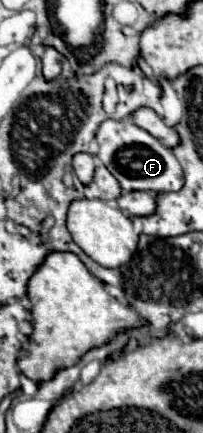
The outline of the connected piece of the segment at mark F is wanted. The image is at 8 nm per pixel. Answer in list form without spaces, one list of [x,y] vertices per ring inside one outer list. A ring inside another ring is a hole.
[[[106,120],[96,132],[98,158],[110,170],[110,174],[120,182],[124,192],[132,190],[152,190],[152,192],[172,192],[180,190],[184,184],[182,168],[170,148],[162,146],[154,136],[136,126],[134,122]]]

